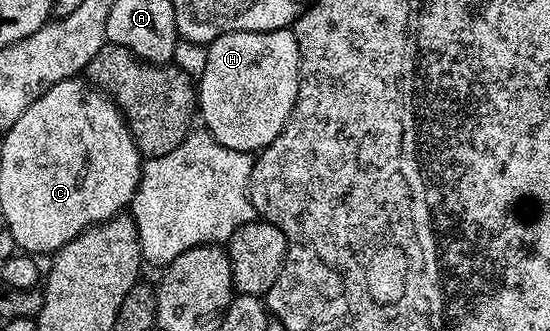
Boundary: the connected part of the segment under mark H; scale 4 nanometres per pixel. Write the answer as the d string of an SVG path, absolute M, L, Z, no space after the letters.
M293 29L234 30L207 45L205 68L198 80L199 113L207 132L219 144L248 153L260 152L285 128L299 96L302 54Z

